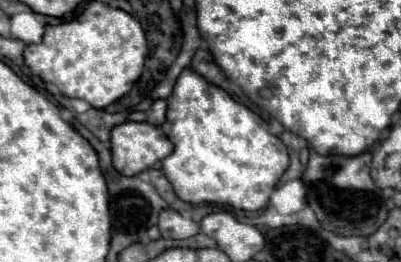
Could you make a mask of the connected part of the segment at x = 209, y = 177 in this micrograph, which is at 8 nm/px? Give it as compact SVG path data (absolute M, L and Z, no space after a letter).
M188 67L180 73L174 91L168 97L168 115L162 131L174 143L174 151L162 159L162 171L172 183L176 195L192 205L220 203L242 211L258 211L266 207L278 179L290 163L284 143L266 131L266 123L254 111L236 103L224 89L208 83Z

